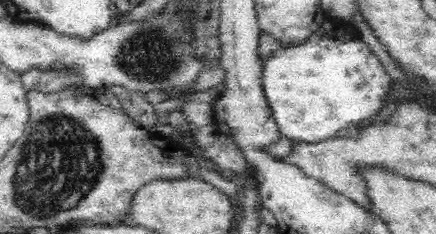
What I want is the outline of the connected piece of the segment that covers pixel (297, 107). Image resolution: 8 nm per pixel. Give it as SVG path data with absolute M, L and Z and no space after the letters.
M334 20L320 26L306 43L276 49L265 63L262 85L268 96L268 104L272 106L280 133L291 140L316 143L330 139L342 129L353 129L356 127L354 123L360 124L380 116L388 101L394 97L396 82L348 21Z

